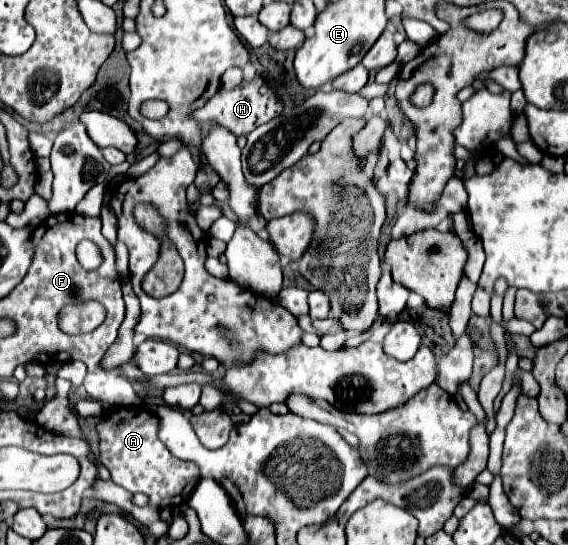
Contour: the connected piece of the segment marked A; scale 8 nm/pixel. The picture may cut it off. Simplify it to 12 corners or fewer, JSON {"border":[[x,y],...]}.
{"border":[[119,407],[97,425],[113,483],[151,507],[185,503],[195,463],[175,459],[159,419]]}

